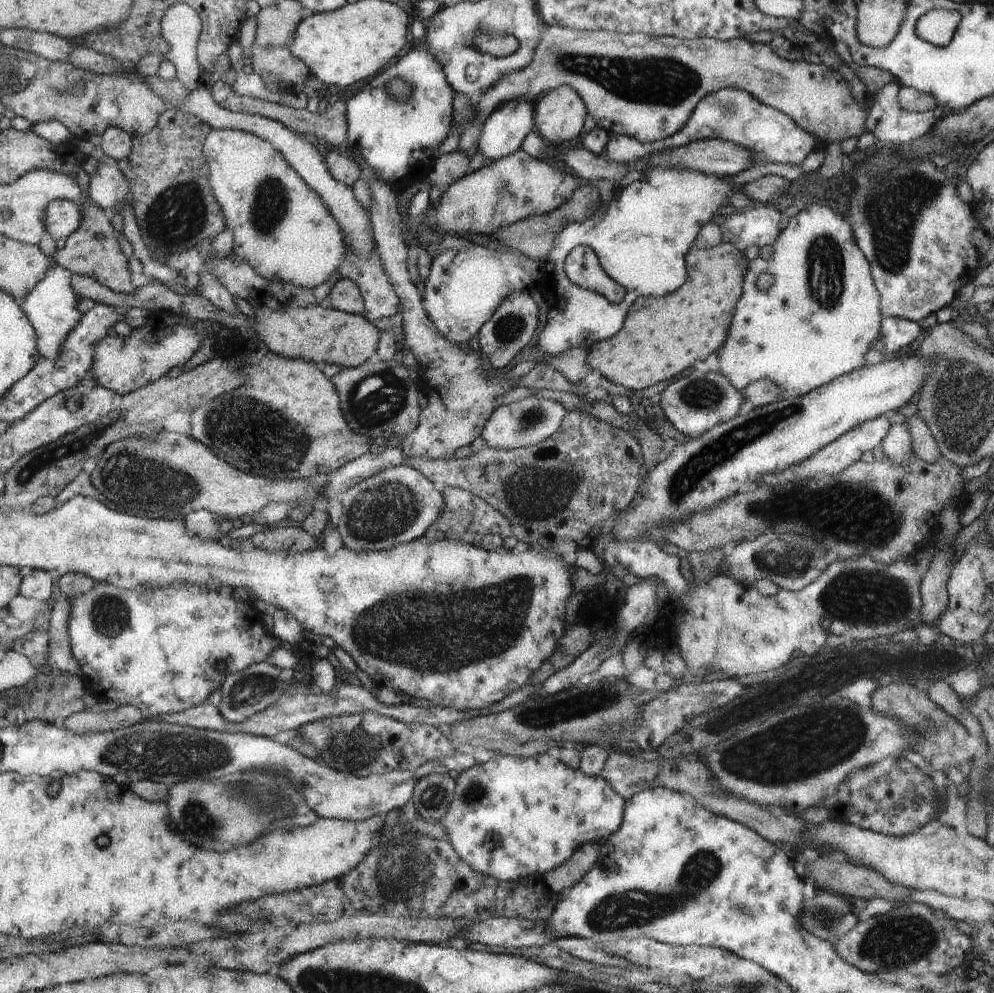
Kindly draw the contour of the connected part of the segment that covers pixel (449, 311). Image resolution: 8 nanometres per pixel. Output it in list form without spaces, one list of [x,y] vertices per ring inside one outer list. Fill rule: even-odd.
[[[472,243],[464,250],[441,251],[431,260],[422,306],[440,336],[467,347],[470,339],[476,338],[484,323],[494,316],[504,298],[520,290],[532,292],[539,285],[539,279],[534,276],[540,275],[542,266],[543,262],[534,262],[522,252],[504,248],[504,245],[494,250]]]

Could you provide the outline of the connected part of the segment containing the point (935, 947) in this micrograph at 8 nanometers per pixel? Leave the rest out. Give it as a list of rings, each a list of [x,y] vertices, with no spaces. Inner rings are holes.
[[[903,902],[898,907],[886,914],[857,921],[856,926],[844,934],[836,944],[833,944],[836,954],[844,962],[863,970],[865,973],[874,972],[908,972],[912,976],[924,976],[925,974],[946,974],[954,966],[960,966],[966,958],[966,954],[972,948],[972,940],[966,931],[966,926],[959,920],[950,920],[942,910],[932,910],[923,903]]]

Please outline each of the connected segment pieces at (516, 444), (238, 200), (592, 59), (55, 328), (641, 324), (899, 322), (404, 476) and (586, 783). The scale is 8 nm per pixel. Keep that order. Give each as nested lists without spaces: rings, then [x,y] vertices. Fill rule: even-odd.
[[[526,397],[496,408],[484,424],[481,437],[487,443],[488,448],[500,450],[528,448],[540,444],[546,438],[550,438],[552,434],[556,434],[560,430],[560,424],[564,422],[566,414],[568,414],[566,408],[556,400]]]
[[[212,129],[204,139],[203,154],[208,164],[212,194],[233,236],[233,254],[245,260],[268,282],[283,282],[312,290],[324,284],[342,264],[346,242],[341,226],[325,202],[294,172],[284,156],[268,142],[244,130]]]
[[[548,26],[548,28],[544,28],[544,30],[540,32],[540,42],[538,42],[536,52],[534,52],[534,56],[532,56],[532,62],[530,62],[526,68],[518,70],[518,72],[508,72],[508,74],[504,74],[504,76],[502,76],[502,78],[500,78],[494,86],[490,86],[490,88],[484,92],[484,96],[480,98],[480,102],[472,106],[472,108],[474,108],[474,116],[476,116],[476,118],[472,118],[472,120],[464,122],[464,126],[460,124],[460,132],[457,132],[457,129],[455,128],[455,134],[458,135],[458,140],[460,140],[458,149],[462,152],[462,154],[466,154],[466,156],[470,159],[474,156],[474,154],[476,154],[479,150],[478,136],[481,135],[481,128],[483,127],[484,122],[486,122],[486,119],[490,116],[490,114],[492,114],[492,112],[494,112],[494,110],[496,110],[496,108],[498,108],[498,106],[506,104],[508,100],[528,100],[528,102],[534,103],[547,91],[556,90],[556,88],[560,88],[560,86],[570,86],[570,88],[577,90],[578,96],[580,96],[582,102],[584,102],[584,106],[586,106],[587,113],[594,117],[596,126],[603,128],[612,134],[627,134],[628,136],[643,143],[656,142],[668,138],[672,136],[672,134],[676,134],[678,130],[682,130],[682,128],[684,128],[684,124],[686,124],[688,118],[690,118],[690,114],[692,114],[700,100],[702,100],[704,96],[714,94],[714,92],[718,92],[718,90],[722,90],[723,88],[738,87],[740,90],[748,92],[748,94],[756,98],[758,102],[761,102],[766,106],[771,106],[772,108],[782,112],[782,114],[786,114],[786,116],[790,116],[790,118],[792,118],[792,120],[800,126],[802,131],[812,134],[816,142],[822,147],[826,147],[834,142],[842,142],[852,137],[858,139],[866,132],[866,117],[869,113],[869,111],[864,108],[864,103],[852,96],[851,85],[848,83],[848,80],[840,75],[838,70],[832,70],[832,68],[828,68],[828,66],[824,66],[824,64],[806,62],[806,60],[784,60],[784,58],[780,58],[780,56],[772,50],[772,46],[769,46],[769,44],[753,42],[752,40],[748,40],[748,38],[730,39],[724,41],[712,37],[698,37],[690,40],[684,40],[676,39],[673,36],[637,35],[636,32],[606,32],[605,30],[592,32],[570,30],[570,28],[562,28],[561,26]],[[780,80],[782,80],[782,82],[786,80],[786,92],[784,92],[784,88],[780,90]]]
[[[55,264],[49,268],[46,276],[37,281],[34,290],[18,303],[21,305],[24,314],[30,320],[37,336],[37,349],[39,358],[50,358],[56,360],[60,356],[60,348],[66,340],[66,336],[80,324],[82,312],[78,307],[79,297],[71,285],[72,273],[66,268]]]
[[[722,242],[709,249],[692,247],[684,262],[688,268],[684,294],[680,288],[664,298],[638,298],[626,316],[624,328],[609,339],[590,346],[586,364],[592,370],[598,370],[606,380],[618,386],[634,392],[643,391],[682,374],[696,360],[704,360],[722,346],[742,294],[748,270],[746,264],[750,261],[736,246]]]
[[[881,318],[880,335],[883,338],[883,353],[896,352],[914,342],[922,332],[920,324],[902,318]]]
[[[396,464],[386,468],[384,472],[378,472],[366,480],[348,488],[342,496],[342,514],[338,520],[338,534],[342,538],[344,548],[354,552],[380,552],[390,550],[400,543],[407,543],[417,538],[424,537],[424,532],[436,522],[443,506],[442,491],[435,488],[435,483],[423,472],[408,466],[408,464]]]
[[[546,753],[538,754],[538,756],[531,756],[528,758],[520,758],[520,756],[496,756],[494,760],[489,760],[484,764],[479,764],[464,770],[457,775],[455,775],[455,791],[454,791],[454,800],[446,812],[446,816],[439,820],[446,830],[446,837],[450,841],[452,848],[456,851],[456,854],[460,856],[460,860],[465,862],[478,874],[484,874],[484,876],[492,876],[496,880],[502,880],[504,882],[516,882],[524,876],[532,875],[542,875],[552,868],[558,868],[562,866],[576,848],[580,848],[582,844],[588,844],[588,842],[600,843],[605,842],[610,834],[614,834],[620,824],[622,824],[622,818],[624,818],[625,810],[625,800],[622,800],[612,788],[610,784],[600,778],[600,775],[596,776],[586,776],[583,774],[580,769],[572,770],[568,768],[564,762],[548,756]]]

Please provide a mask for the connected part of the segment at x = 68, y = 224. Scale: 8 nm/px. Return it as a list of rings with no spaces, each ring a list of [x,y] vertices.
[[[54,200],[46,206],[43,230],[56,241],[76,232],[80,222],[82,222],[82,214],[78,204],[67,200]]]

